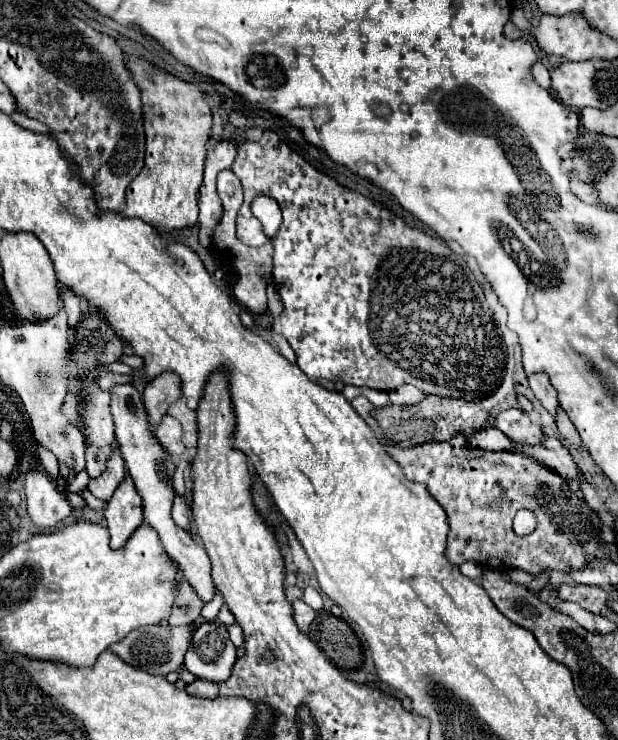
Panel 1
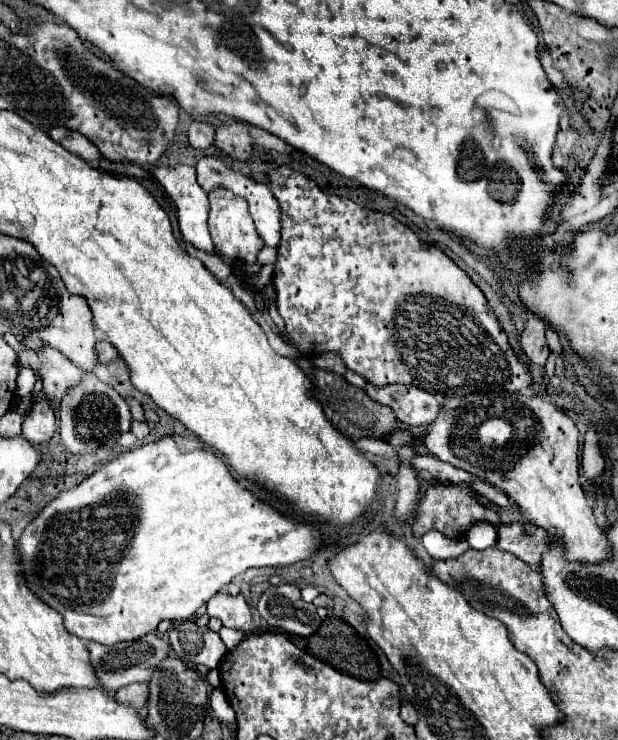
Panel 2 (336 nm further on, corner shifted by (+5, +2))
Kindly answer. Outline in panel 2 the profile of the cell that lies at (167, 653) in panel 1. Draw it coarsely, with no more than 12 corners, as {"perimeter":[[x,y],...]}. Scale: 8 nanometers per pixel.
{"perimeter":[[155,632],[87,642],[105,690],[151,680],[171,644]]}

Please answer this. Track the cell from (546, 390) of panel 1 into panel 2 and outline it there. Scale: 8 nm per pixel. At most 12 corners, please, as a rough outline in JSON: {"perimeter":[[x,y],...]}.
{"perimeter":[[533,314],[521,334],[521,348],[533,364],[545,366],[549,346],[545,324]]}

